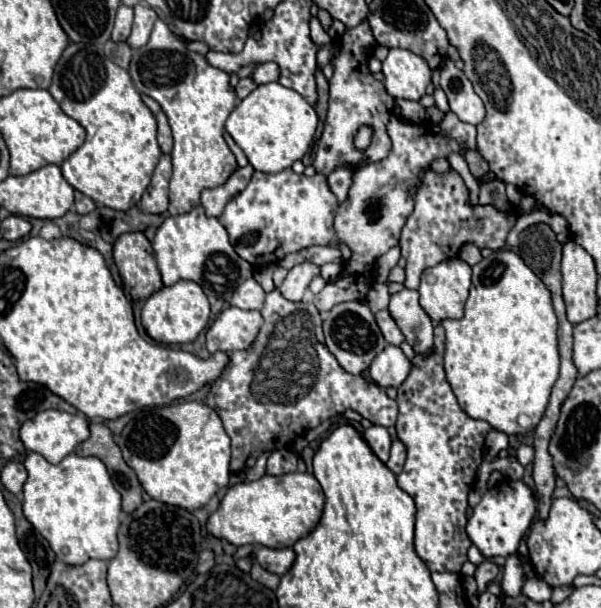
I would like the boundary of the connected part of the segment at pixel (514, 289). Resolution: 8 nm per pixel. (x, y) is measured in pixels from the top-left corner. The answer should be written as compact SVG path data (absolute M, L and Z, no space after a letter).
M494 250L490 256L482 258L472 266L472 288L466 300L464 316L460 320L444 320L446 330L446 354L444 370L452 386L458 404L470 418L486 420L492 428L504 434L524 434L526 430L518 424L518 416L526 414L532 426L540 422L548 406L550 388L558 378L560 356L558 356L558 320L552 308L550 290L544 282L522 262L512 250Z

